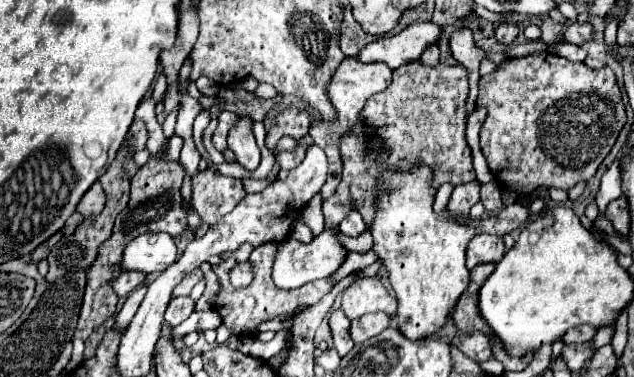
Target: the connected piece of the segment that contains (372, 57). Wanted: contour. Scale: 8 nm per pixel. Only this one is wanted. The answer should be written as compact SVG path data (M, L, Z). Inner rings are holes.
M412 23L394 37L380 37L368 43L356 59L362 63L386 63L390 69L398 69L402 63L418 59L430 43L440 37L440 27L436 23Z

